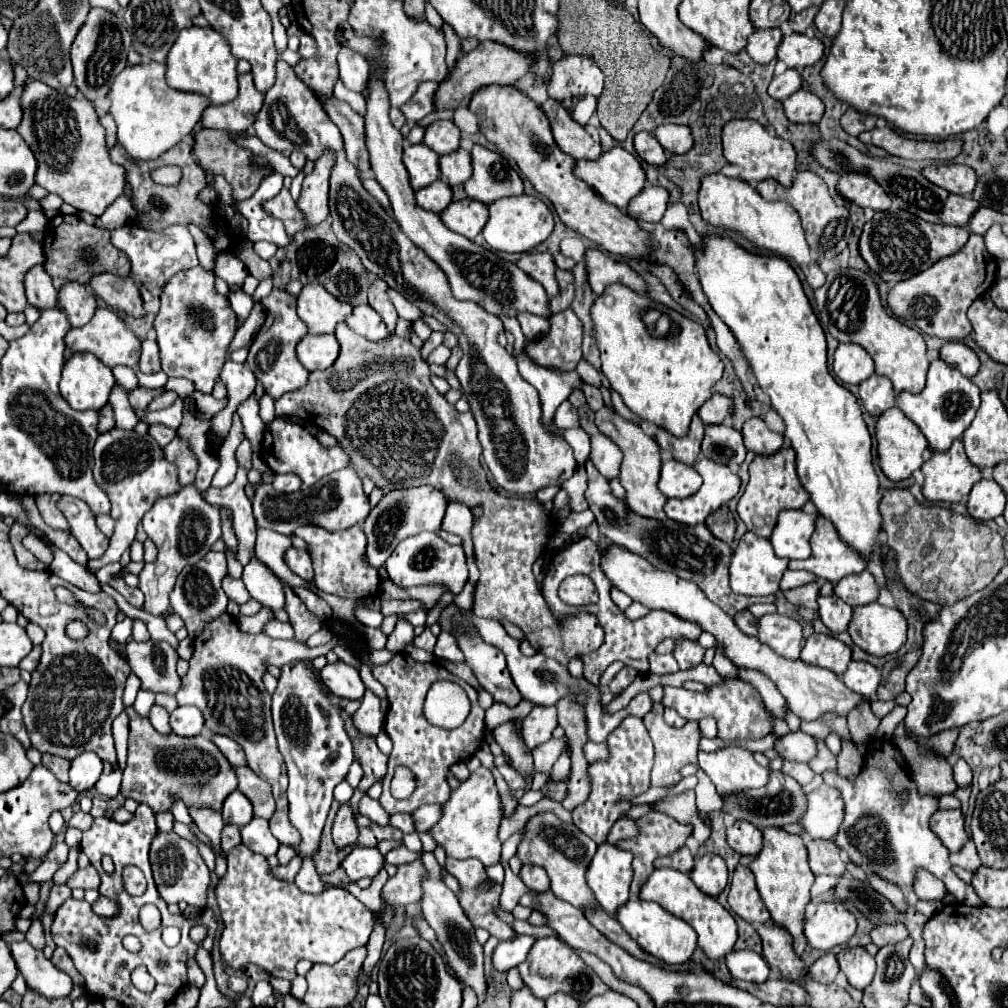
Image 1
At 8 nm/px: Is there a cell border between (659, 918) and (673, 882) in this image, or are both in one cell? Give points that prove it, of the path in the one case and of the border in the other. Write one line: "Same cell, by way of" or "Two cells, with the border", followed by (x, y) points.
Two cells, with the border (638, 898), (655, 902), (657, 905), (663, 906), (664, 910), (688, 922), (696, 931), (697, 947)

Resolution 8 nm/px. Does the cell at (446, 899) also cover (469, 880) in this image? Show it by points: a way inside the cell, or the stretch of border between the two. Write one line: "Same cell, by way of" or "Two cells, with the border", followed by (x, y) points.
Two cells, with the border (457, 893), (460, 906), (462, 906), (464, 914), (466, 914), (466, 916), (469, 918), (469, 921), (472, 922), (472, 924), (475, 926), (475, 929)

